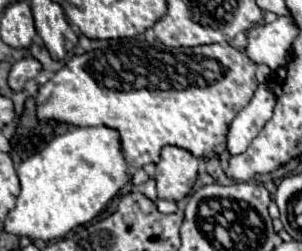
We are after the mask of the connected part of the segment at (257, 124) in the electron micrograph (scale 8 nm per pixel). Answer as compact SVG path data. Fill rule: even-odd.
M260 83L248 107L244 107L230 125L228 131L228 153L236 155L246 151L250 141L260 133L266 121L272 117L276 97L266 83Z

